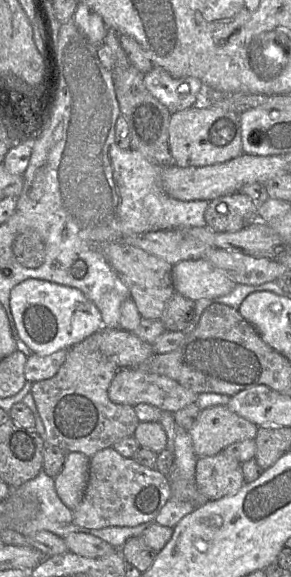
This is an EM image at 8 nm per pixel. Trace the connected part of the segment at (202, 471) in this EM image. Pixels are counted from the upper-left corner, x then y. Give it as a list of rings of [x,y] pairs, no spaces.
[[[223,451],[198,457],[195,484],[208,500],[217,500],[235,494],[244,484],[241,463]]]

